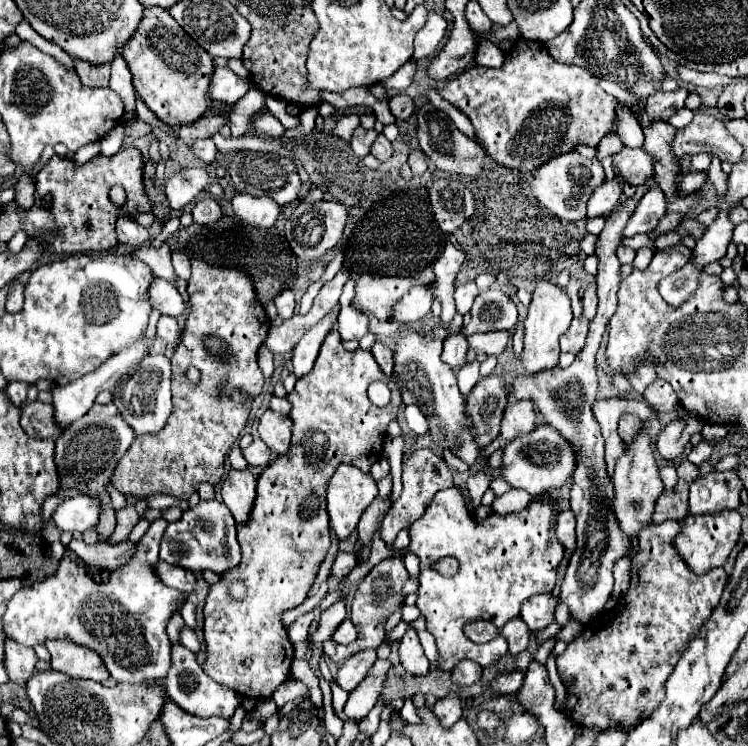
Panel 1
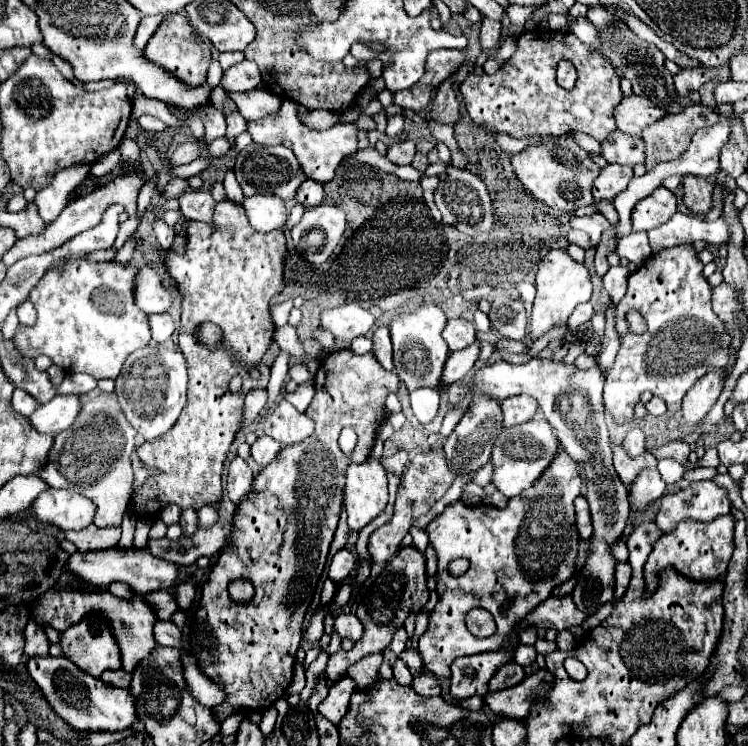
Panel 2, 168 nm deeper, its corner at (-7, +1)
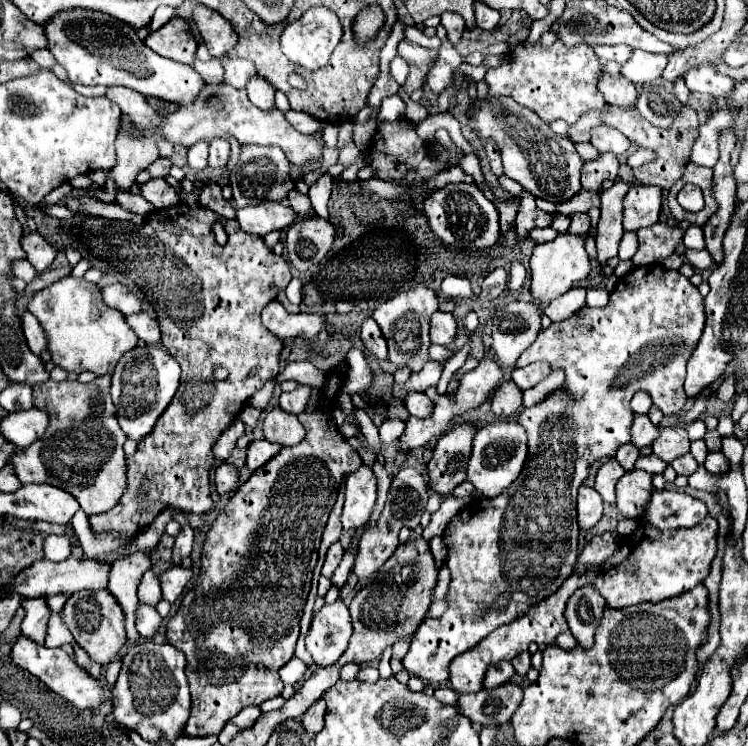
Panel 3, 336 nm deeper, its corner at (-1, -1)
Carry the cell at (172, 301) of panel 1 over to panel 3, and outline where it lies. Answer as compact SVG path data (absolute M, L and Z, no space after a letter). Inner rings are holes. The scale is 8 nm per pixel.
M114 283L114 285L108 285L102 289L102 299L108 307L124 313L124 315L132 315L132 313L140 313L142 311L142 305L136 297L132 297L132 293L120 285L120 283Z

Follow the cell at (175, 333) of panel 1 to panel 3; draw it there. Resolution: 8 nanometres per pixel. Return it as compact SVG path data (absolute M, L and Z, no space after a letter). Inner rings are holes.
M146 313L128 315L128 317L126 317L126 323L132 327L132 331L138 335L140 341L144 341L144 343L148 343L148 345L154 345L154 343L160 341L158 321L152 319L150 315L146 315Z

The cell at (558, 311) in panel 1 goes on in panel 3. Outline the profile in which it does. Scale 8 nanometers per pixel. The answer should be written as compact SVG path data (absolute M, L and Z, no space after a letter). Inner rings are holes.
M560 233L554 241L536 245L530 257L530 273L532 273L532 299L540 301L540 307L546 309L552 299L566 293L574 281L586 279L590 273L590 257L586 253L586 239L588 233L572 235L572 233Z

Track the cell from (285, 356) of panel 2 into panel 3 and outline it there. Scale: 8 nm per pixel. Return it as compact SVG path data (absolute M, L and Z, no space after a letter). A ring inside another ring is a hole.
M250 405L244 407L244 411L238 415L238 419L244 423L244 425L250 425L250 427L256 427L258 425L258 419L260 419L260 409L254 409Z

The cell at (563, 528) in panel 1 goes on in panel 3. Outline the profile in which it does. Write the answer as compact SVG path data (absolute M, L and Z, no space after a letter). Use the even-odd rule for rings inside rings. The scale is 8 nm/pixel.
M580 487L578 493L578 523L580 529L592 529L602 517L602 497L594 487Z

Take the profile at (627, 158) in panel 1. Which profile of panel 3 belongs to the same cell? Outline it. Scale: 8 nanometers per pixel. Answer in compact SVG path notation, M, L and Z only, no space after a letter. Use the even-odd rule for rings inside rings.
M600 125L600 127L594 127L590 131L590 135L592 135L590 143L598 149L598 153L612 151L618 157L624 157L628 153L628 149L630 149L630 141L620 131L616 131L614 127Z

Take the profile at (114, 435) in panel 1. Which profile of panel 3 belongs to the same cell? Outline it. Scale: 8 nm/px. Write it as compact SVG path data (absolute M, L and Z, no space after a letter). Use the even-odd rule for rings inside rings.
M110 373L90 383L80 381L48 381L36 383L32 393L34 405L44 405L50 415L46 435L12 455L16 477L26 483L48 483L72 493L86 515L104 513L118 503L126 489L126 457L122 443L124 431L116 421L114 403L110 399Z

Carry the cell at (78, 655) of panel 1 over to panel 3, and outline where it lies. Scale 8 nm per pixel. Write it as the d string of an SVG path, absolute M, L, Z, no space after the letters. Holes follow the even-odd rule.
M78 591L68 597L62 619L66 627L70 629L74 641L98 663L110 663L124 647L126 643L126 629L124 629L124 611L120 603L114 599L114 595L104 591Z

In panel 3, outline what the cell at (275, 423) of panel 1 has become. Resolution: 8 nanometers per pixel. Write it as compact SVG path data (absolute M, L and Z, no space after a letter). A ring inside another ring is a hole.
M274 407L266 415L264 425L262 425L262 431L264 431L264 437L270 443L280 443L284 447L290 447L290 445L300 443L304 439L304 435L306 435L306 431L300 425L298 417L282 411L280 407Z

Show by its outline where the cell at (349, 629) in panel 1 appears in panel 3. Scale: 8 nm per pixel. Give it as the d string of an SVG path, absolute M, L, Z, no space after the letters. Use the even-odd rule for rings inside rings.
M336 599L334 603L324 603L324 607L314 613L310 631L306 635L308 653L312 655L314 663L334 663L346 651L350 635L352 635L352 623L350 623L350 615L348 615L348 609L342 603L342 599Z

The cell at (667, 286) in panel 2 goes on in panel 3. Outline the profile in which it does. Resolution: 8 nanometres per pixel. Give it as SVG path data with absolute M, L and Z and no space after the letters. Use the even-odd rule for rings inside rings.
M650 265L634 267L628 275L618 279L606 307L590 309L584 305L572 317L560 323L552 323L548 329L542 329L538 333L536 341L522 353L516 367L526 367L534 361L546 361L552 371L564 369L566 379L562 387L550 393L544 401L534 407L526 407L518 415L518 423L522 423L528 435L528 459L524 463L522 475L510 485L512 493L504 491L494 499L476 499L448 523L448 529L444 533L444 541L448 547L446 565L452 573L452 583L448 589L448 609L438 619L426 617L418 627L402 661L410 673L428 683L448 681L448 665L456 655L478 645L500 625L512 623L514 619L524 615L534 603L550 597L564 583L578 559L578 487L590 475L590 465L594 461L614 457L620 445L630 443L630 399L636 391L650 393L654 405L664 415L676 415L684 409L686 361L700 339L704 323L706 313L700 291L678 271L664 269L662 265ZM504 593L510 595L508 605L500 611L488 609Z

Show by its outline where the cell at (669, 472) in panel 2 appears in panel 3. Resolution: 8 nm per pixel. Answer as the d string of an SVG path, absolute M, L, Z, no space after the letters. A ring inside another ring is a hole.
M684 425L658 427L658 431L660 431L660 435L654 439L652 449L666 463L670 463L672 459L686 455L690 451L690 439L688 439Z

